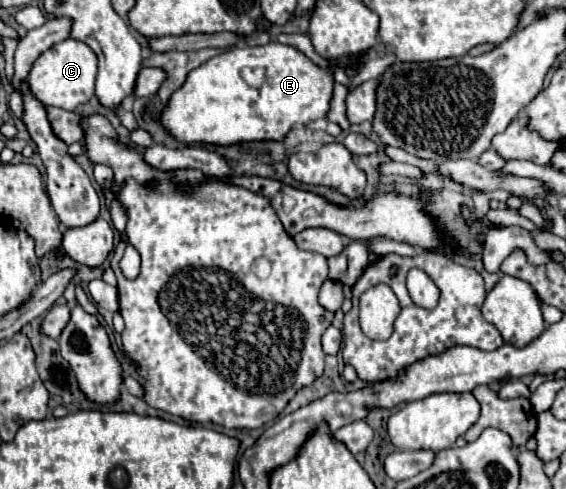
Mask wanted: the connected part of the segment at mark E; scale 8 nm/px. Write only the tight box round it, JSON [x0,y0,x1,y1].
[160,41,332,145]

